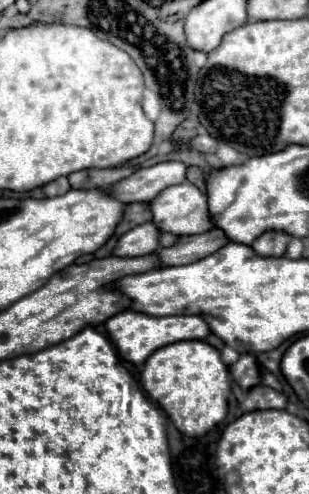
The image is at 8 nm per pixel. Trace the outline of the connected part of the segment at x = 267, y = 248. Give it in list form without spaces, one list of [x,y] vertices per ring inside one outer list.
[[[266,231],[252,243],[252,249],[262,257],[282,257],[290,239],[292,237],[284,231]]]

